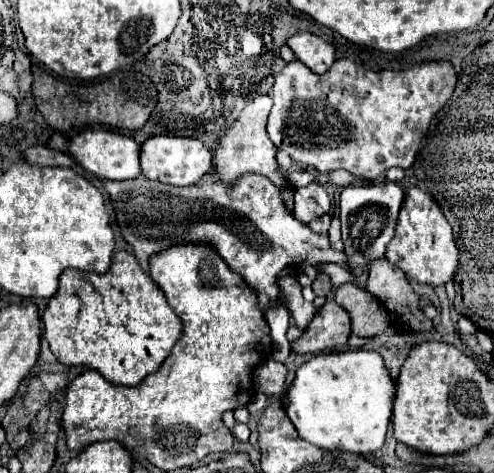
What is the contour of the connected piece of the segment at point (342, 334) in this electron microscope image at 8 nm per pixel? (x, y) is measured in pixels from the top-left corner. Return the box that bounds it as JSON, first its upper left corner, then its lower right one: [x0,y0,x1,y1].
[292,301,350,353]

